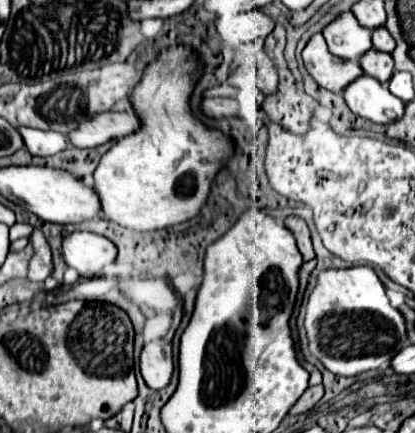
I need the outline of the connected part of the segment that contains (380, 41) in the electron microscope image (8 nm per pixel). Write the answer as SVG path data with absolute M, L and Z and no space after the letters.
M383 28L383 30L373 30L373 46L375 46L375 50L379 50L379 52L393 54L393 50L395 50L395 40L393 40L391 34L387 32L387 28Z

